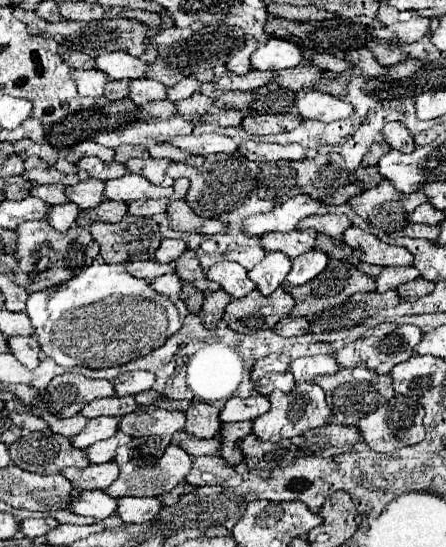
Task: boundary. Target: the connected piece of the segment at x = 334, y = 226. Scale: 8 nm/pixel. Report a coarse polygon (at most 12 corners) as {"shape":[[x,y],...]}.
{"shape":[[311,215],[297,229],[343,237],[353,223],[347,215]]}

